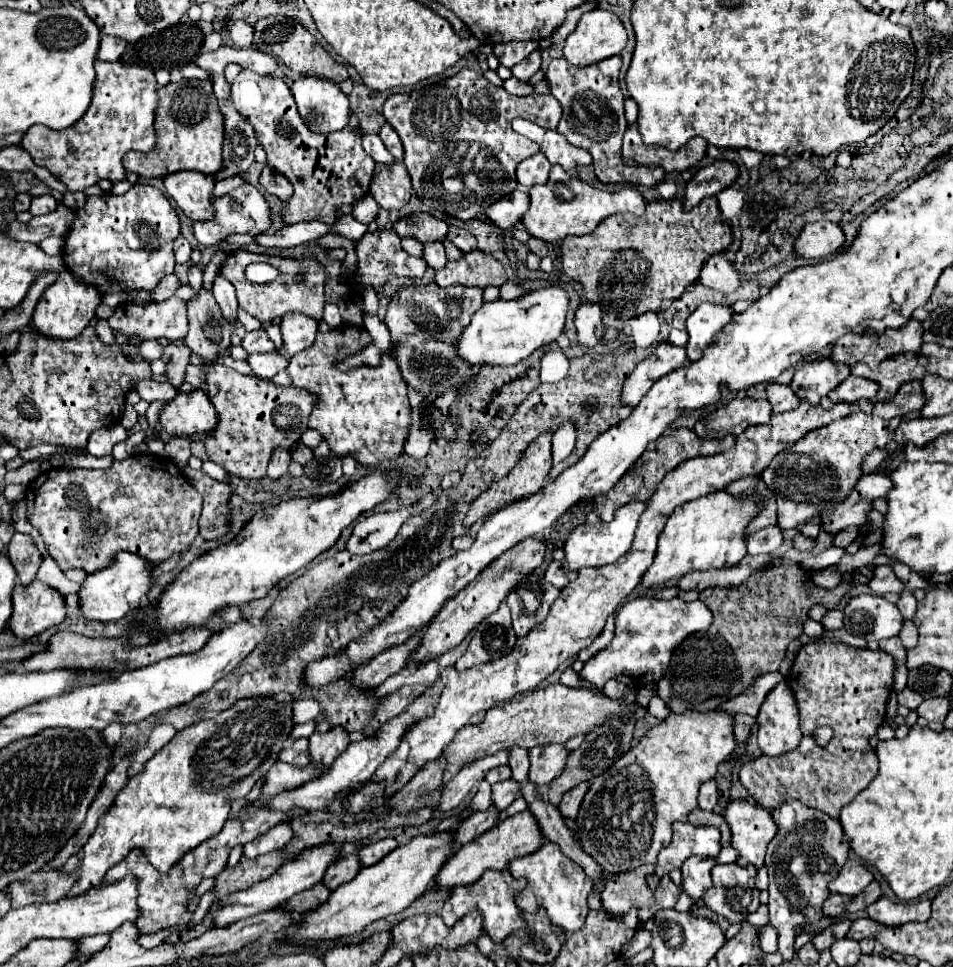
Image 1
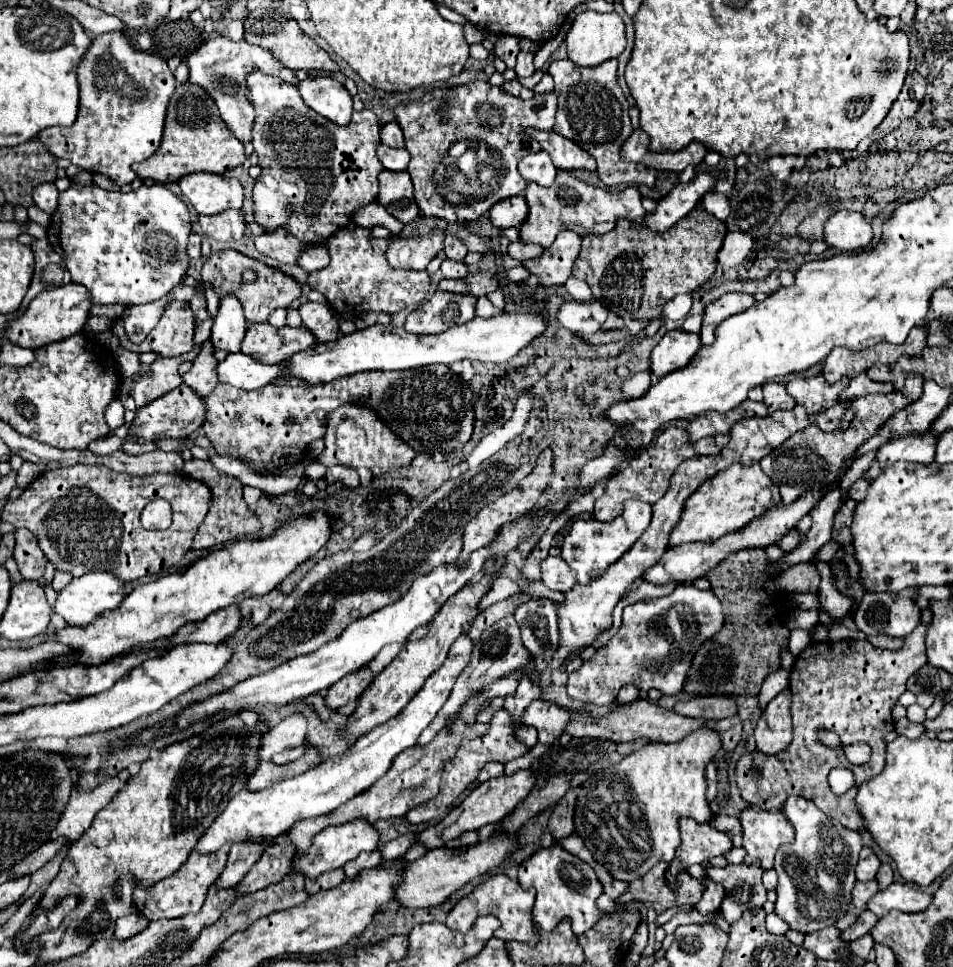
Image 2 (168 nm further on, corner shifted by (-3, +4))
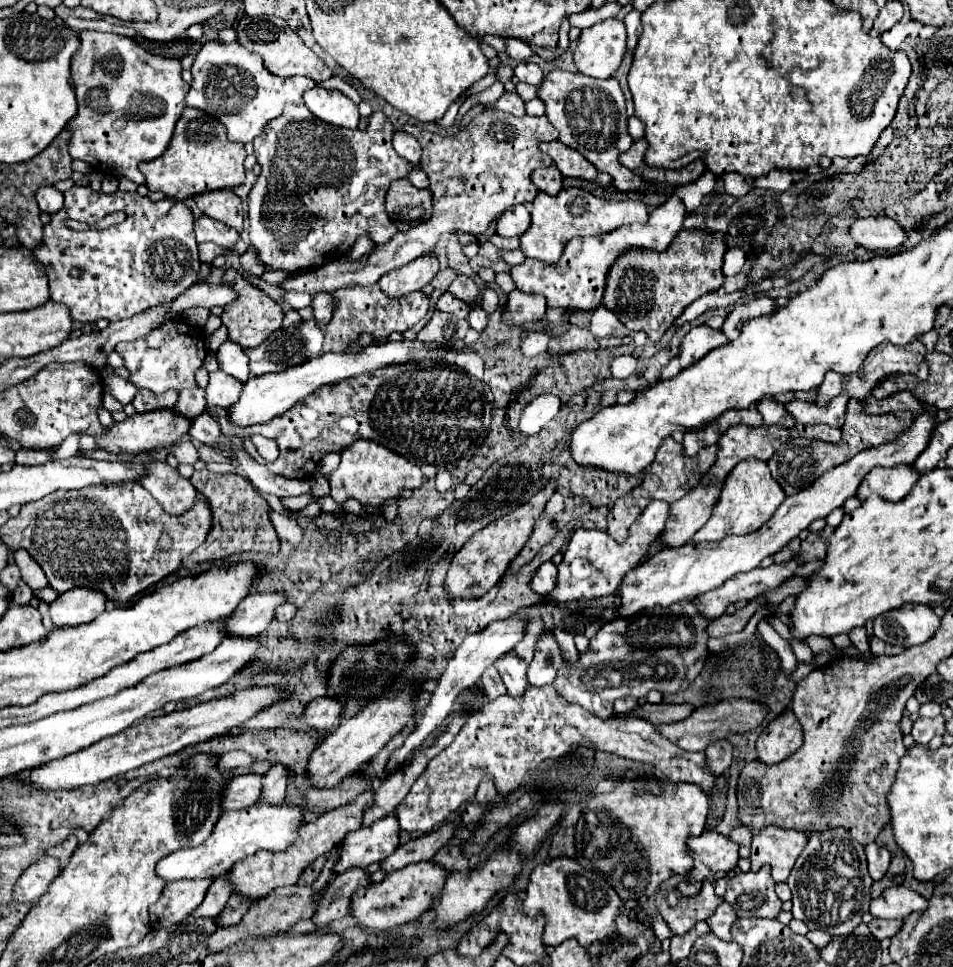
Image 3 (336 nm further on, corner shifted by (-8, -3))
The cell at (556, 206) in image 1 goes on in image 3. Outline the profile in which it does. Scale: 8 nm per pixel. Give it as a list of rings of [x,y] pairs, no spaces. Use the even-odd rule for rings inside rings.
[[[569,187],[563,189],[559,195],[551,197],[547,193],[537,193],[531,211],[531,227],[521,235],[521,251],[525,257],[541,259],[547,263],[557,263],[565,245],[571,237],[589,237],[589,235],[603,235],[611,233],[611,229],[619,229],[631,223],[647,223],[647,207],[643,201],[615,201],[595,197],[589,191]]]

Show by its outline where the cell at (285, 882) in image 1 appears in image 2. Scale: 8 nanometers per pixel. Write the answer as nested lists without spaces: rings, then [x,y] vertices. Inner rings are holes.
[[[356,818],[342,826],[328,826],[326,830],[314,836],[314,842],[306,854],[298,854],[292,860],[292,868],[304,872],[304,876],[308,878],[316,878],[322,872],[342,868],[346,862],[354,860],[360,852],[374,852],[378,848],[378,842],[380,842],[380,834],[366,818]]]

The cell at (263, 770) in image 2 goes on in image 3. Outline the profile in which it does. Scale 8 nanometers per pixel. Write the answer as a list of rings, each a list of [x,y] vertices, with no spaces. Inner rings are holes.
[[[239,775],[233,777],[227,785],[225,785],[225,793],[223,793],[223,809],[245,809],[249,805],[253,805],[263,789],[263,775]]]

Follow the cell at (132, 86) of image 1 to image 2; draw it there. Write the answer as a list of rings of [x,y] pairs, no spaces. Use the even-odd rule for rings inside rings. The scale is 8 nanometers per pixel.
[[[116,30],[116,32],[106,32],[102,36],[94,36],[88,52],[78,62],[80,110],[76,122],[70,128],[54,126],[50,130],[42,130],[38,138],[56,158],[66,158],[72,164],[82,166],[92,174],[106,174],[118,186],[132,184],[136,180],[136,172],[132,170],[132,164],[150,158],[160,146],[166,108],[176,86],[178,82],[172,70],[168,68],[166,60],[154,54],[134,50],[122,32]]]

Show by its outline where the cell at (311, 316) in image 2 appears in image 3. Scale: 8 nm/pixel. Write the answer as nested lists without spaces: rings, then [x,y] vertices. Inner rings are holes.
[[[317,293],[313,297],[313,315],[315,315],[315,321],[325,325],[327,321],[331,321],[331,313],[333,313],[333,297],[325,295],[325,293]]]

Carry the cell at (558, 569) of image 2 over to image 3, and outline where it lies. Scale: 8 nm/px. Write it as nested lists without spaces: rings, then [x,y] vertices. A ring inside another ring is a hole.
[[[547,561],[533,575],[531,589],[539,595],[547,595],[551,593],[551,589],[555,589],[555,585],[557,585],[557,565],[553,561]]]

